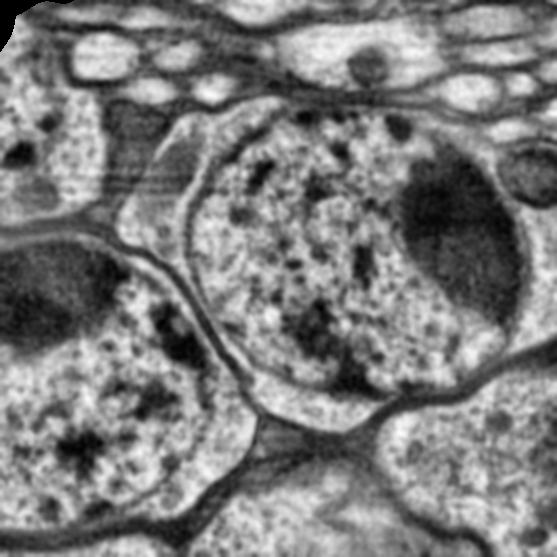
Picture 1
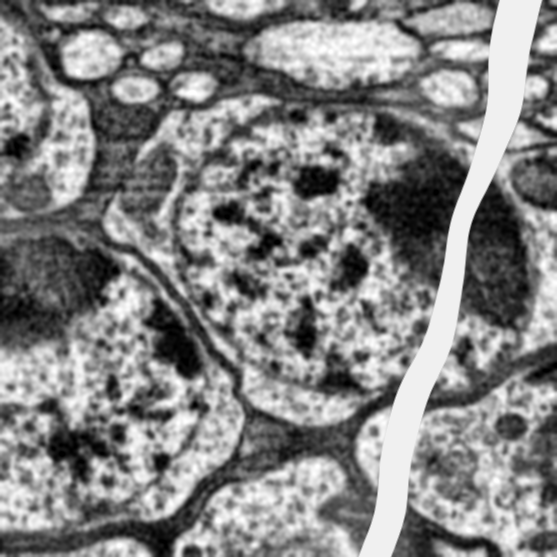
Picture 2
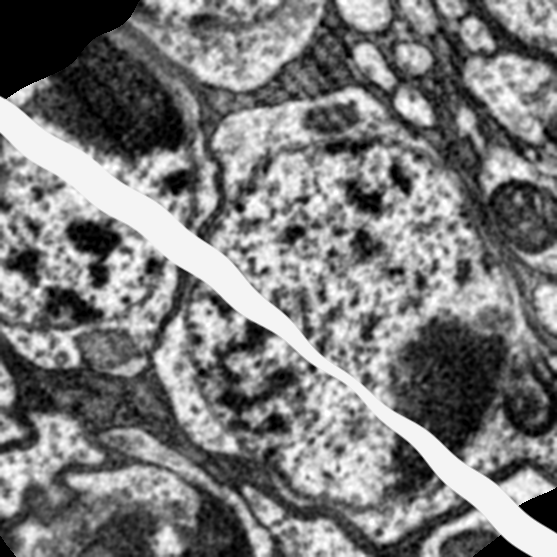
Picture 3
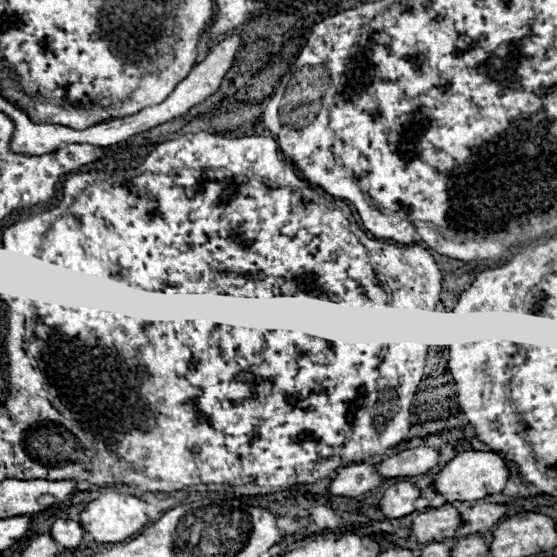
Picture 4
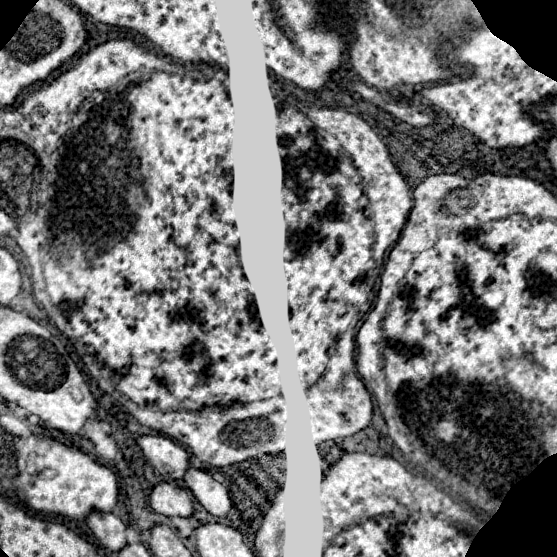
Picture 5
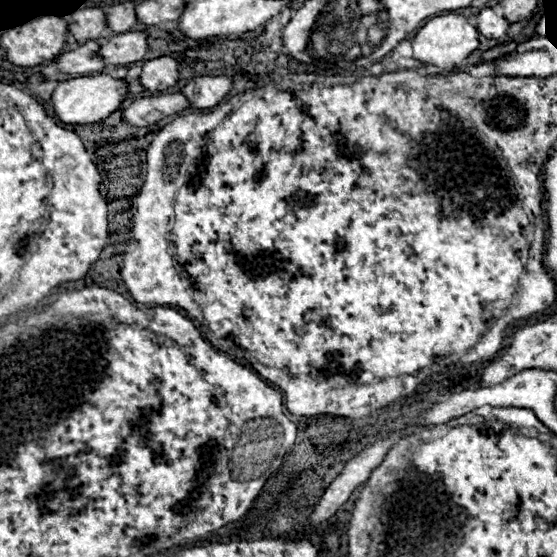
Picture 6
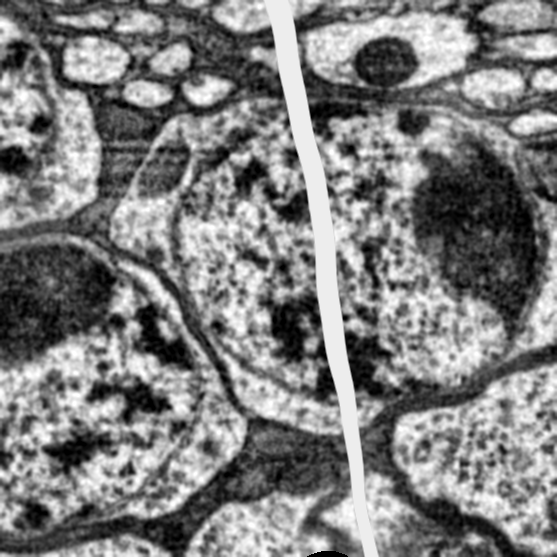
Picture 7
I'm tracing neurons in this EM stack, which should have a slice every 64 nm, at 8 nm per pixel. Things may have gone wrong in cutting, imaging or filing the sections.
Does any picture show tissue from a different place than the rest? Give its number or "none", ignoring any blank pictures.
none

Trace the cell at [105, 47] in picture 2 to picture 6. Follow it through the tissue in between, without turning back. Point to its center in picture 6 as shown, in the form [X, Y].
[85, 100]

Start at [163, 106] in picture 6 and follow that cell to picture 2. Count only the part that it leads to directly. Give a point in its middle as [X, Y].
[131, 91]

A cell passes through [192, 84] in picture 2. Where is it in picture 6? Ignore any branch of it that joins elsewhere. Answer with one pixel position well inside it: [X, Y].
[202, 92]

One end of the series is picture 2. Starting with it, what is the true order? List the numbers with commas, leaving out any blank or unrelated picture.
2, 1, 7, 5, 3, 4, 6

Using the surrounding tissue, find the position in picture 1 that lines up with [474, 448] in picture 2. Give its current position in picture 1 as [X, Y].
[461, 445]

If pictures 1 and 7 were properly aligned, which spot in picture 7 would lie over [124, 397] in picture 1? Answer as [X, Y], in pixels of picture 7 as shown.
[111, 400]

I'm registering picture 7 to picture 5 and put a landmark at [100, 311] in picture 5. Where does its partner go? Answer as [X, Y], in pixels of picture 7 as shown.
[384, 140]

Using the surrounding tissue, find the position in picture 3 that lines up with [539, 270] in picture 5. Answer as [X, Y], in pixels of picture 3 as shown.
[25, 275]

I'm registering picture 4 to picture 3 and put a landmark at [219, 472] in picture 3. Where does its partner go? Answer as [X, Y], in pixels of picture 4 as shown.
[138, 139]

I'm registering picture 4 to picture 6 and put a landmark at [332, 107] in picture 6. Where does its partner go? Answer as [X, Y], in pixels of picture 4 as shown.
[220, 463]

